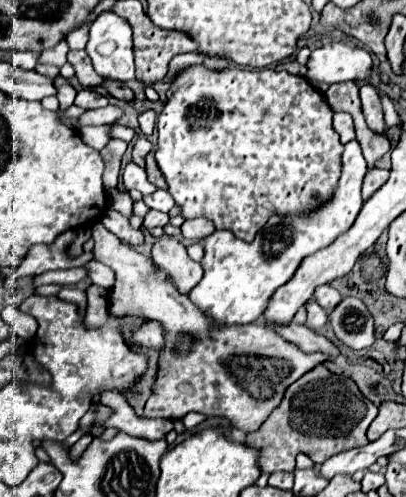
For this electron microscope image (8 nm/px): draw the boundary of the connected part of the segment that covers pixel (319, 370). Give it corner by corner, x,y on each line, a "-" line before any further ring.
319,365
287,387
283,401
261,425
259,431
247,433
245,443
261,449
261,471
293,471
297,453
307,453
313,461
323,461
327,441
339,441
341,445
327,445
339,451
349,451
369,443
367,427
377,417
377,407
357,389
357,385
343,375
331,373
325,365

